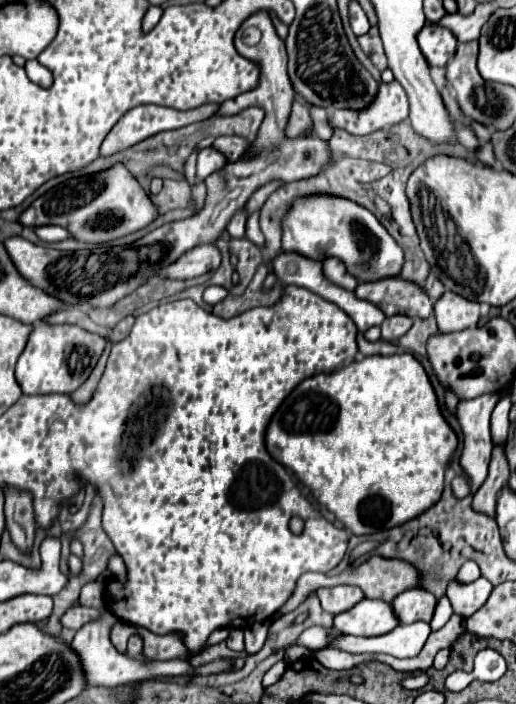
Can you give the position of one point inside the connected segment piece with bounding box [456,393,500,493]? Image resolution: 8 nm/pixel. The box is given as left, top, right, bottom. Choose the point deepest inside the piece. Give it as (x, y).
(474, 416)

